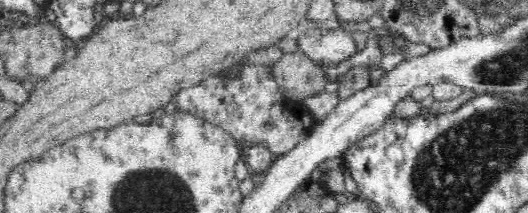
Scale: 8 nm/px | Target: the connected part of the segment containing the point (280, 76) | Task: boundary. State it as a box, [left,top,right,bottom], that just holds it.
[271,50,331,101]

